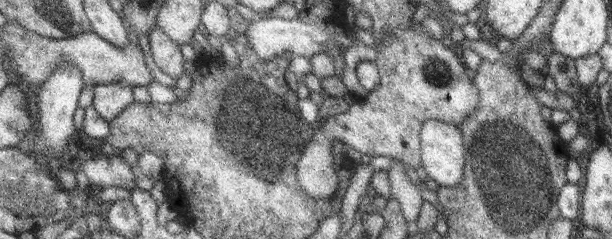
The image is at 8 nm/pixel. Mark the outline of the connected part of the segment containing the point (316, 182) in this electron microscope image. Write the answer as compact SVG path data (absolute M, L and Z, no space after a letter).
M410 20L406 28L384 30L375 43L377 58L373 63L379 79L377 89L367 92L365 97L357 99L355 104L350 104L346 112L328 117L322 127L316 129L313 140L306 149L302 150L303 153L296 164L296 179L300 186L309 196L317 200L330 198L338 185L335 172L336 160L332 155L333 142L346 144L348 148L361 155L388 157L390 160L400 161L410 169L416 170L420 166L419 133L422 124L425 121L438 120L458 127L478 105L478 90L466 76L464 63L460 62L449 47L427 34L420 26L420 22Z

